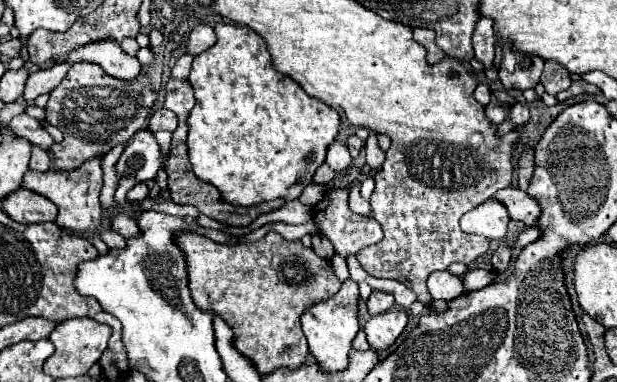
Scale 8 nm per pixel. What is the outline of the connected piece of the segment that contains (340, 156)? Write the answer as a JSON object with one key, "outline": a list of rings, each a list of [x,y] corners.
{"outline":[[[333,142],[329,146],[329,150],[327,150],[327,160],[325,162],[331,166],[331,170],[345,172],[351,166],[351,154],[349,154],[349,150],[347,150],[345,144]]]}

